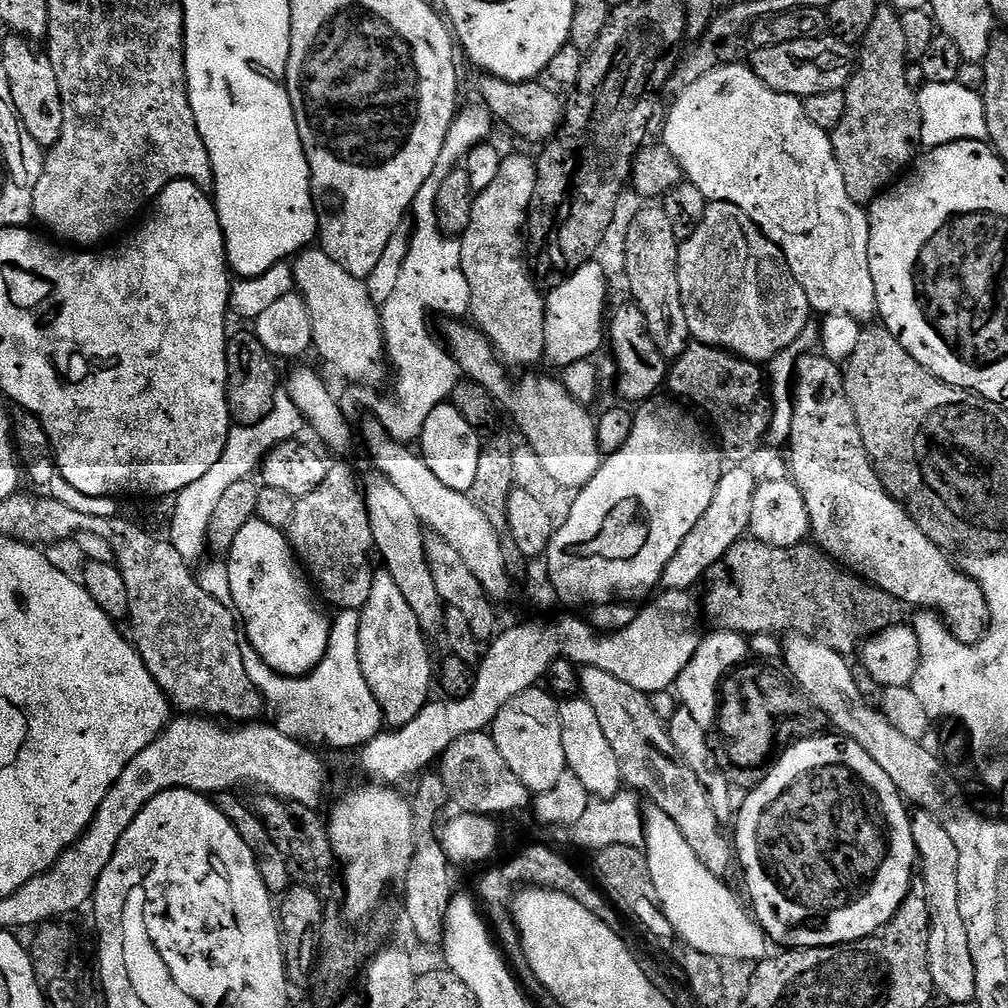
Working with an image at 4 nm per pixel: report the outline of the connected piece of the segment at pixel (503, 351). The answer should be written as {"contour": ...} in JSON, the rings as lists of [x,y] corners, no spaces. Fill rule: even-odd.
{"contour":[[[505,155],[501,159],[494,182],[475,193],[470,226],[458,248],[466,282],[470,282],[470,316],[475,327],[484,333],[505,365],[517,364],[524,368],[520,370],[531,369],[531,364],[545,359],[545,297],[536,289],[537,281],[526,259],[526,225],[536,193],[536,165],[537,161],[528,156]]]}

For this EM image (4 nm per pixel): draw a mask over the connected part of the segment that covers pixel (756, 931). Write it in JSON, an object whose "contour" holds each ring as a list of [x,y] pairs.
{"contour":[[[655,806],[645,807],[643,813],[643,851],[648,858],[654,890],[660,899],[660,909],[663,910],[665,918],[670,922],[670,926],[675,930],[677,937],[681,941],[684,939],[683,943],[687,947],[698,950],[702,954],[710,954],[721,962],[727,962],[727,960],[759,962],[768,959],[770,941],[764,935],[763,928],[750,915],[749,909],[745,905],[745,909],[740,905],[739,898],[724,885],[725,881],[708,870],[702,862],[702,858],[698,858],[698,854],[694,854],[694,850],[690,850],[690,842],[686,842],[682,830],[678,830],[674,818],[670,818],[670,814],[666,814],[666,810]]]}

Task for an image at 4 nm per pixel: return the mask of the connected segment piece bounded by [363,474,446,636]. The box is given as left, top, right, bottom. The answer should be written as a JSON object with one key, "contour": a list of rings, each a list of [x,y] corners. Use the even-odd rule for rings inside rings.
{"contour":[[[375,475],[368,484],[365,483],[364,500],[367,502],[367,514],[370,518],[373,547],[385,562],[385,571],[390,573],[402,591],[406,602],[414,611],[425,635],[441,631],[444,626],[445,609],[440,601],[440,595],[435,589],[434,578],[431,577],[429,563],[425,554],[425,529],[417,514],[411,509],[410,502],[394,484],[382,475]]]}

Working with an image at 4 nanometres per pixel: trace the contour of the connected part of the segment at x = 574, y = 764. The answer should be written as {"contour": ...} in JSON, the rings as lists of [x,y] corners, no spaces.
{"contour":[[[568,698],[559,705],[559,710],[563,749],[566,750],[569,771],[578,776],[591,797],[609,800],[616,796],[624,786],[621,767],[593,707],[583,698]]]}

